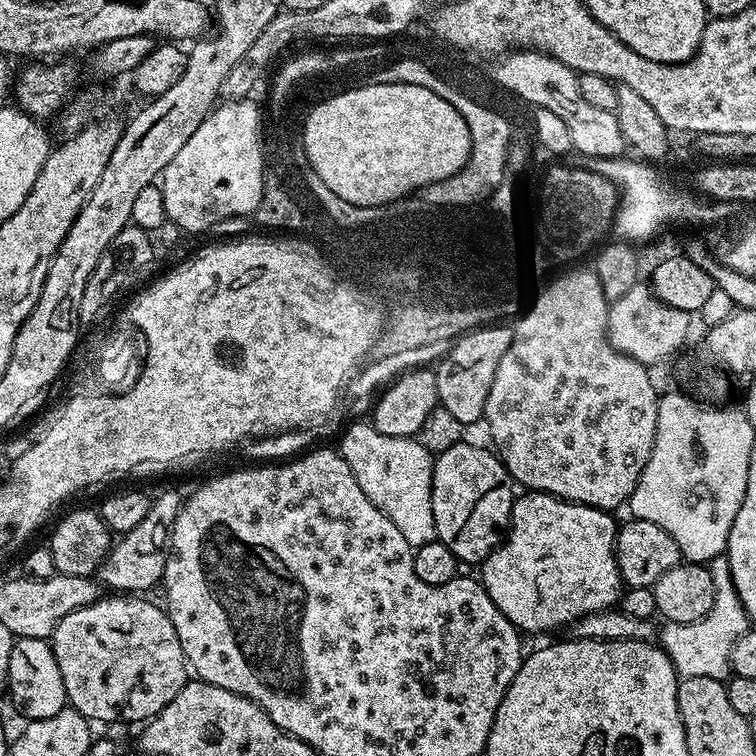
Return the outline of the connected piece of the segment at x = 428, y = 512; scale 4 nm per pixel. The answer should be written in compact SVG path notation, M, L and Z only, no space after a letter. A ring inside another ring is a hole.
M352 422L348 426L343 429L344 437L338 443L338 451L346 466L354 470L362 494L366 494L366 498L402 530L402 538L406 538L413 549L436 539L432 505L433 454L416 438L382 434L370 422Z

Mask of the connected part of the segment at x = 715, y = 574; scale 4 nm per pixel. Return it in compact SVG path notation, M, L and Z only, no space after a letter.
M716 556L707 567L714 582L714 606L710 606L710 614L689 624L665 623L664 628L659 631L658 640L681 677L727 681L732 672L730 654L734 650L734 642L743 632L748 631L750 621L736 593L727 559L724 556Z

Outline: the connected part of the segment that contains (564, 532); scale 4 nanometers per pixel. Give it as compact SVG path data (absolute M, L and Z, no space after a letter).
M524 490L512 501L512 523L508 525L508 534L504 538L503 544L495 548L482 565L482 583L485 590L490 594L490 598L494 602L494 606L498 606L498 610L502 610L502 614L506 614L506 618L521 633L527 632L552 632L555 628L564 628L575 625L576 621L581 620L586 614L594 614L602 612L613 607L612 604L621 599L622 581L620 571L616 565L616 529L617 521L612 521L613 513L603 508L591 508L585 504L575 504L569 500L560 500L557 496L551 496L545 492L534 492Z

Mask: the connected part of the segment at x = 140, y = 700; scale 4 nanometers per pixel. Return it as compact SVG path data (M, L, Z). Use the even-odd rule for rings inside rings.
M108 594L90 606L82 606L78 610L74 610L74 614L66 614L66 618L62 618L62 622L58 622L58 626L52 631L50 643L54 658L58 662L58 674L62 674L62 686L67 703L74 711L81 712L89 722L97 722L96 720L101 720L104 724L116 724L119 720L147 722L153 716L157 716L170 702L174 702L174 698L180 693L182 686L187 684L190 679L190 669L188 661L184 659L182 642L178 642L178 634L170 622L167 611L161 605L159 608L158 605L151 604L148 598L141 598L136 594Z

